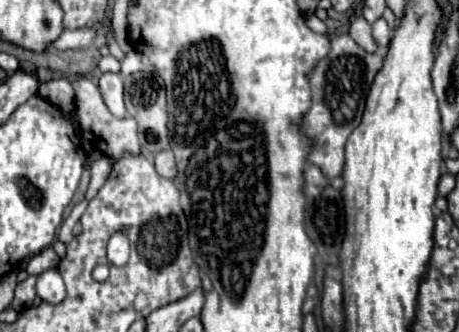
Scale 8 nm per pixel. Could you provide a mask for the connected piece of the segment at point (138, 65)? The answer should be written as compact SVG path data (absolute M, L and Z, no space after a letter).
M131 51L131 53L127 53L127 57L123 59L119 75L121 75L121 77L127 77L127 75L131 75L131 73L135 73L135 71L141 71L141 69L143 69L141 53L139 53L139 51Z

